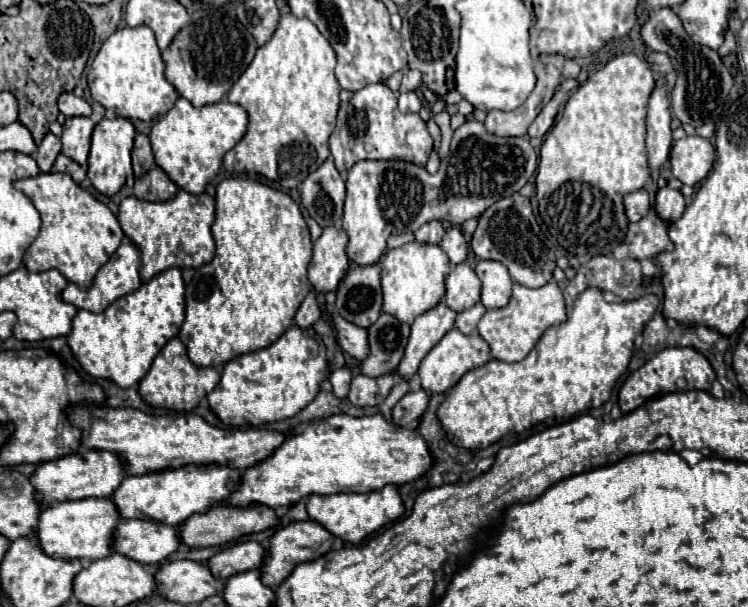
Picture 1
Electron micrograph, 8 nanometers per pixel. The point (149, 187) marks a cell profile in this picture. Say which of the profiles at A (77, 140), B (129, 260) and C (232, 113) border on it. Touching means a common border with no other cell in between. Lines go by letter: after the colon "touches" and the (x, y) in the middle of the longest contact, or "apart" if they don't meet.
A: apart
B: apart
C: touches (167, 175)

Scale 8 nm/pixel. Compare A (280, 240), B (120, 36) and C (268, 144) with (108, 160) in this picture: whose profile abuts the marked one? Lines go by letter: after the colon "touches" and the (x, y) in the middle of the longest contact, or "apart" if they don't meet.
A: apart
B: touches (127, 118)
C: apart

